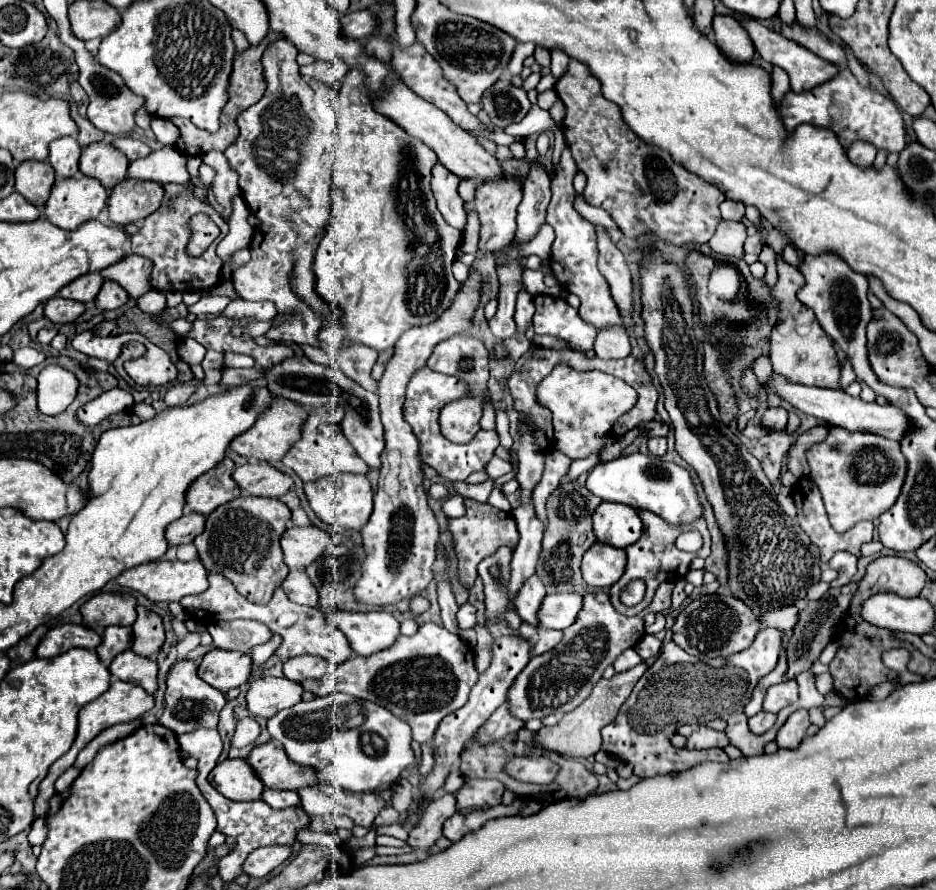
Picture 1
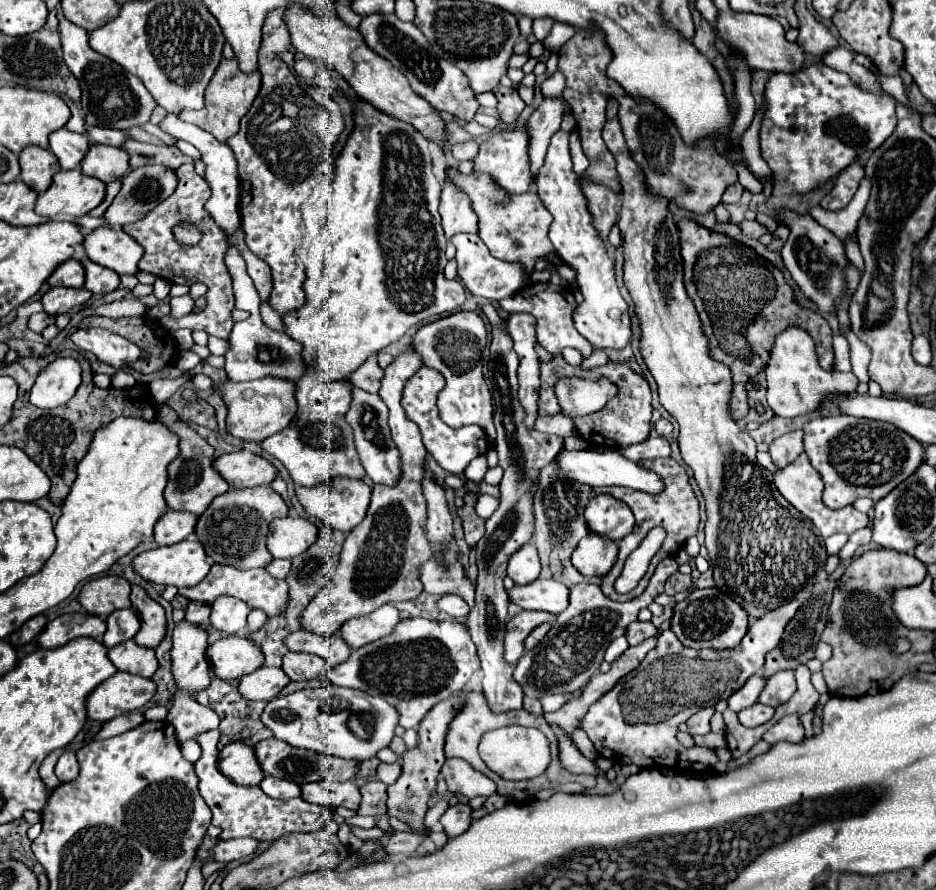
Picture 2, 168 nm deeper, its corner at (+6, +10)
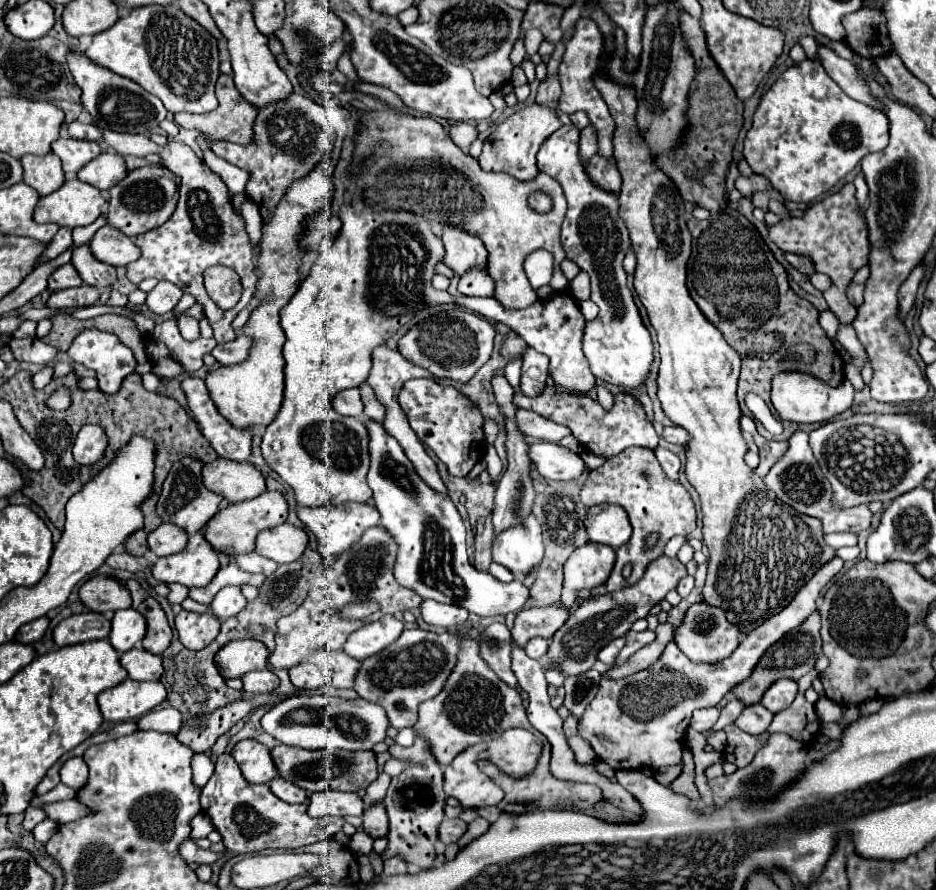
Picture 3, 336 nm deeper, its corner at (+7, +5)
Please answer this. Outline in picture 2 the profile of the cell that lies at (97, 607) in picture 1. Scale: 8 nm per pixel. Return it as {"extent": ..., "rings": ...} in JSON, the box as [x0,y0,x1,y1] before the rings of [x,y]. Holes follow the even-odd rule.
{"extent":[79,575,131,619],"rings":[[[103,575],[87,581],[81,587],[79,603],[91,615],[99,615],[105,619],[109,617],[111,611],[131,607],[129,595],[131,595],[131,585],[127,579],[117,575]]]}

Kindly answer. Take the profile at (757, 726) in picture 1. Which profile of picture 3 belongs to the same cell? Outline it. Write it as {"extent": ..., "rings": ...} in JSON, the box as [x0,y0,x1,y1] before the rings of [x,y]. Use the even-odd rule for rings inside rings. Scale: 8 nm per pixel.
{"extent":[736,704,772,734],"rings":[[[752,704],[752,706],[746,706],[744,712],[738,716],[736,720],[736,726],[748,734],[762,734],[766,732],[766,728],[770,726],[772,722],[772,712],[768,712],[764,706],[760,704]]]}

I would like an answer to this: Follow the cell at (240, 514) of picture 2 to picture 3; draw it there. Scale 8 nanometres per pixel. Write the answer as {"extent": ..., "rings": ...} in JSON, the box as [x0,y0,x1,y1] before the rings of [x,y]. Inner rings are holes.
{"extent":[204,492,288,556],"rings":[[[262,492],[260,496],[252,500],[234,502],[234,504],[228,504],[224,510],[218,510],[208,520],[204,528],[204,538],[220,554],[226,554],[226,556],[248,554],[248,552],[254,552],[254,542],[256,542],[258,532],[284,524],[286,516],[288,516],[288,504],[284,496],[280,492]]]}

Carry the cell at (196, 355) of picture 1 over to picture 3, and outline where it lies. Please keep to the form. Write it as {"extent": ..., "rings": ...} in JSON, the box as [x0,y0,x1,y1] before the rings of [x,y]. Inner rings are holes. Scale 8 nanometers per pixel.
{"extent":[178,314,200,342],"rings":[[[180,314],[180,316],[178,316],[178,322],[180,322],[180,324],[178,324],[178,326],[180,326],[180,334],[182,334],[184,340],[192,342],[192,340],[198,340],[198,338],[200,338],[200,326],[198,326],[198,320]]]}

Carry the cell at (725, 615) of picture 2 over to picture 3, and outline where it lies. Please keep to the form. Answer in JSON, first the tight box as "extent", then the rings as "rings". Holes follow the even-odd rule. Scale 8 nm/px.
{"extent":[674,602,740,664],"rings":[[[698,602],[698,604],[692,604],[682,620],[682,624],[674,630],[674,642],[678,644],[678,648],[688,656],[692,658],[692,662],[708,662],[708,664],[714,664],[714,662],[720,662],[724,658],[728,658],[740,644],[740,632],[734,624],[730,624],[726,620],[726,612],[716,608],[716,606],[710,606],[706,602]]]}

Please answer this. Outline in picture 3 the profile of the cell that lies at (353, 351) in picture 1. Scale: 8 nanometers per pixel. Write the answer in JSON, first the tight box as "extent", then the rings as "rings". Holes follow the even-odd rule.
{"extent":[358,384,384,422],"rings":[[[362,384],[362,386],[358,386],[358,390],[360,390],[362,402],[364,402],[364,414],[366,414],[366,418],[372,418],[372,420],[376,420],[376,422],[382,422],[384,410],[382,410],[382,404],[378,402],[378,398],[374,396],[372,386]]]}

